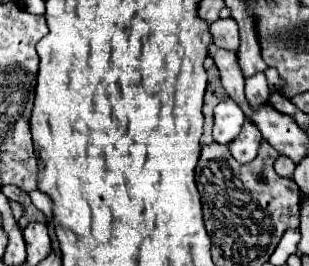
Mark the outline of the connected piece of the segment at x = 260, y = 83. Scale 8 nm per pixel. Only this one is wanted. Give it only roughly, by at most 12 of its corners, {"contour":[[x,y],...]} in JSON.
{"contour":[[265,74],[245,80],[245,94],[255,110],[267,104]]}

